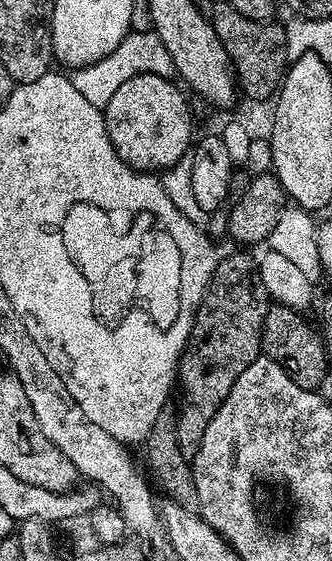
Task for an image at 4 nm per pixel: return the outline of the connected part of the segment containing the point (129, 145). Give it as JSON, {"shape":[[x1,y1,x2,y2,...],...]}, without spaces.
{"shape":[[138,75,109,97,109,105,102,108,105,129,113,149,135,171,162,173,174,163,184,162,183,154,191,143,191,111,187,99,170,79,156,75]]}

